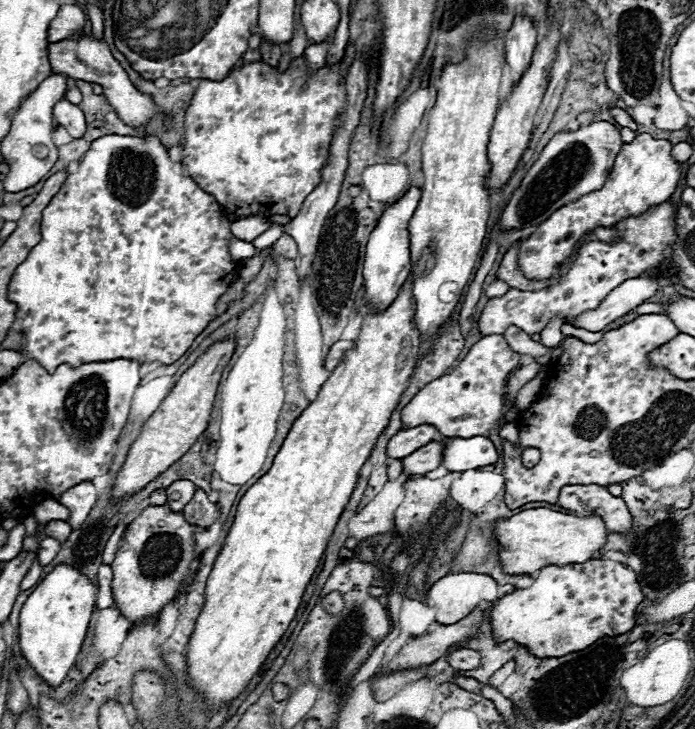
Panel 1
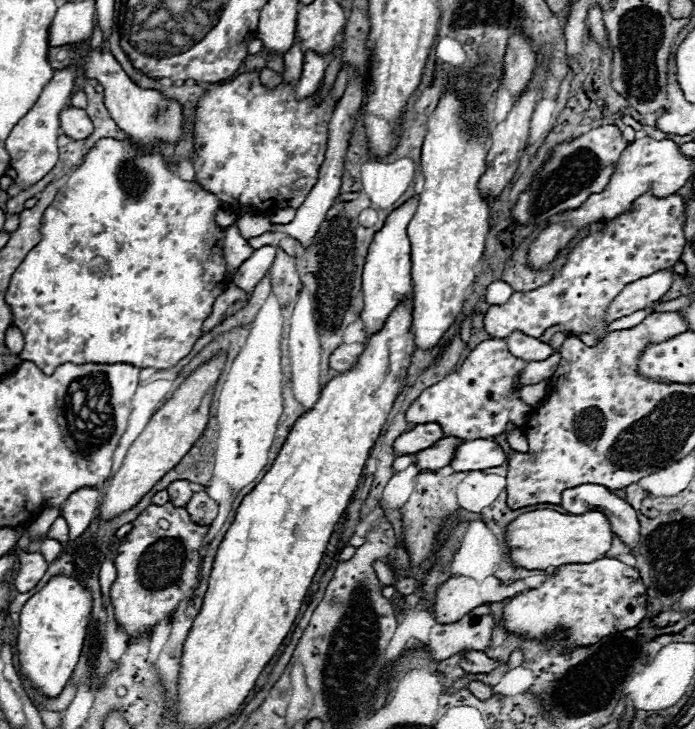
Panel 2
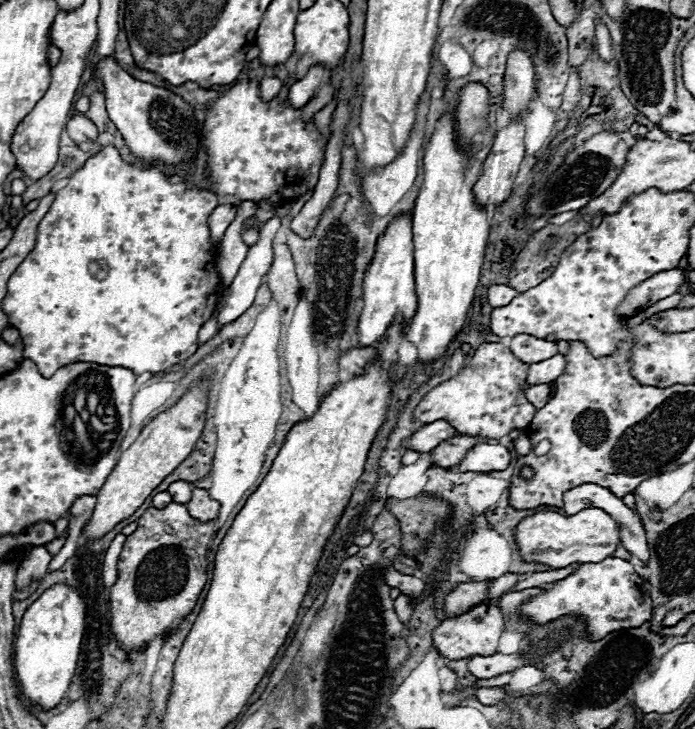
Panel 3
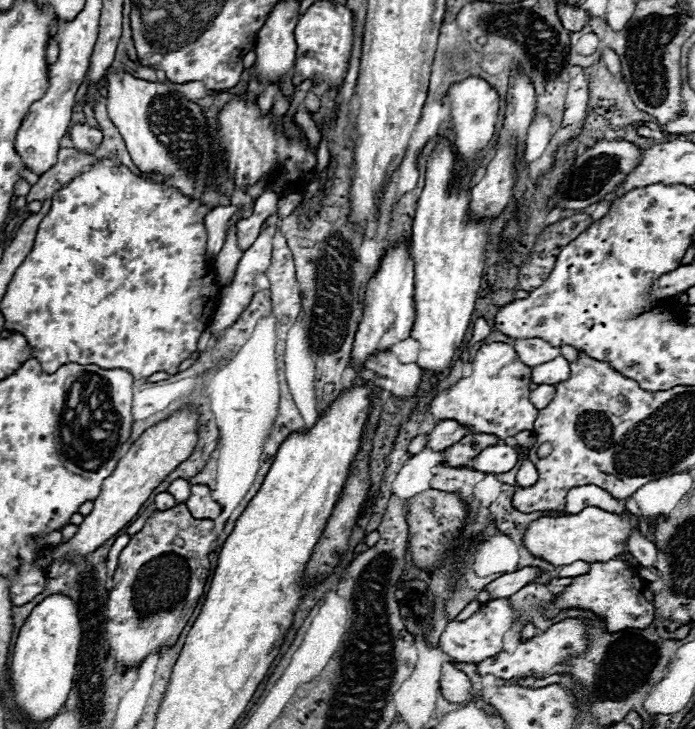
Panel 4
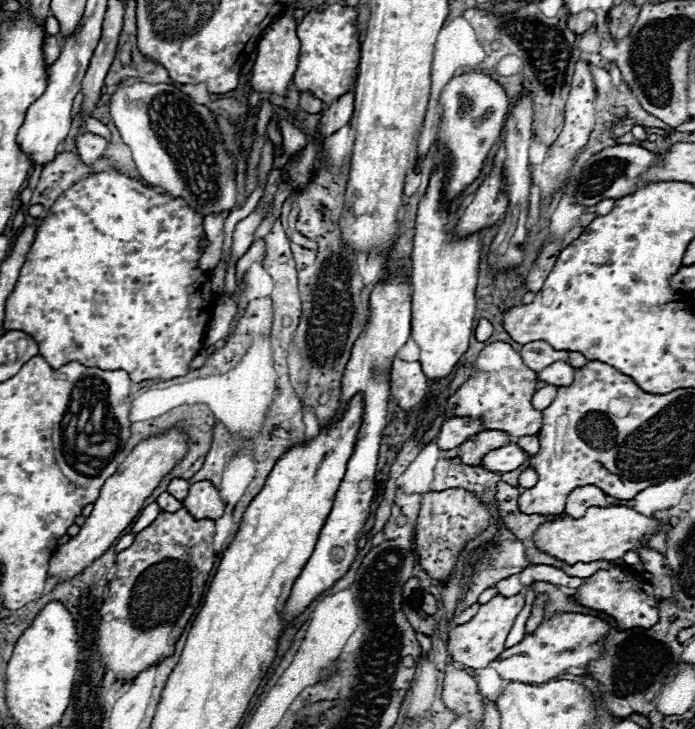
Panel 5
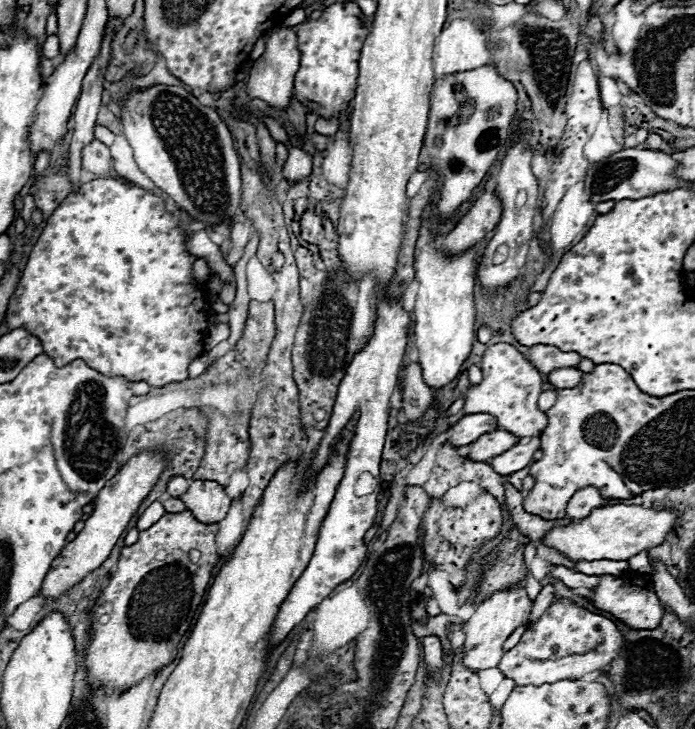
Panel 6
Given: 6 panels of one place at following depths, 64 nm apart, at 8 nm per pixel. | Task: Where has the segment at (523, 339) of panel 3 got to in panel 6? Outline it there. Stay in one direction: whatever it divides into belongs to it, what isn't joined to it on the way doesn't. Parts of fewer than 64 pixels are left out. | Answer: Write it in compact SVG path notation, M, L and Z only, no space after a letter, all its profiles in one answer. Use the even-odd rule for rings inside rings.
M546 344L530 346L526 358L542 374L552 372L554 368L562 368L562 366L576 366L580 360L580 356L576 352L562 352L554 346L546 346Z

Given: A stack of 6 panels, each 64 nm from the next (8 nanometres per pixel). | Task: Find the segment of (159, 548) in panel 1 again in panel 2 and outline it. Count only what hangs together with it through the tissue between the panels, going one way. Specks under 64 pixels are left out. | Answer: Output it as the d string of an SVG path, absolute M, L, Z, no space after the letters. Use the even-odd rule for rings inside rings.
M170 502L164 506L148 506L132 522L132 530L122 538L114 558L116 580L110 592L116 620L130 638L140 632L152 632L160 620L174 614L192 598L200 576L202 536L206 532L208 526L194 524L184 508L176 508Z

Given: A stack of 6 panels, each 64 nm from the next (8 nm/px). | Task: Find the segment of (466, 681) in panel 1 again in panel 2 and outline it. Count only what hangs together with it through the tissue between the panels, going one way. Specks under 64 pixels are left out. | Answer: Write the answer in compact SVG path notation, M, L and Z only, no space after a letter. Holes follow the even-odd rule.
M478 680L468 682L466 688L468 688L474 696L478 696L480 700L488 700L488 698L492 698L492 688L486 686L486 684L482 684L482 682L478 682Z

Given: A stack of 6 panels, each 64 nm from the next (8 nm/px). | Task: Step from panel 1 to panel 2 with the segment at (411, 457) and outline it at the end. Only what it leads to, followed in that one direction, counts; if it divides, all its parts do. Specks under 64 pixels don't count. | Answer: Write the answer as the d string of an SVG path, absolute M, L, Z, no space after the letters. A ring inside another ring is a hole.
M452 436L438 440L434 446L414 454L414 466L418 470L432 470L432 472L438 470L438 468L448 466L452 462L454 450L460 442L462 442L460 438L452 438Z

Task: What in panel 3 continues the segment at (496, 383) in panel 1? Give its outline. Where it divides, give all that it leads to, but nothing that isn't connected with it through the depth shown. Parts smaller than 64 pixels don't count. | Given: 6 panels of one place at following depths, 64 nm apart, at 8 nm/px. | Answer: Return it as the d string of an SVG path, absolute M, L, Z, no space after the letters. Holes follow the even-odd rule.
M484 342L474 352L470 364L450 380L438 384L432 388L422 402L414 408L412 416L414 420L420 420L424 424L430 424L430 420L446 420L460 436L478 436L478 438L502 438L510 430L526 430L530 426L530 420L536 412L536 408L524 398L524 386L526 386L526 372L528 364L520 362L508 346L502 342Z

